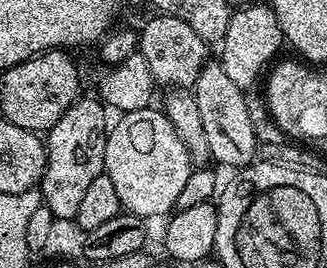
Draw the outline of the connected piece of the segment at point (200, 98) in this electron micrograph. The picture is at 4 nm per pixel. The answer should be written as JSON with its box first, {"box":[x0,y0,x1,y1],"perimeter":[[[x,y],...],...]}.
{"box":[191,63,259,171],"perimeter":[[[207,63],[203,71],[199,71],[199,79],[192,85],[191,92],[195,103],[199,103],[199,116],[207,135],[207,147],[211,147],[212,160],[230,165],[233,171],[253,164],[259,153],[259,142],[255,127],[251,127],[251,115],[247,115],[246,90],[235,87],[219,63]]]}

